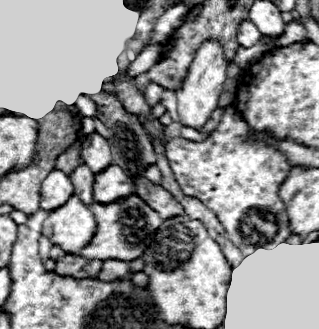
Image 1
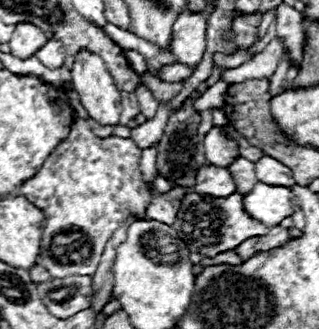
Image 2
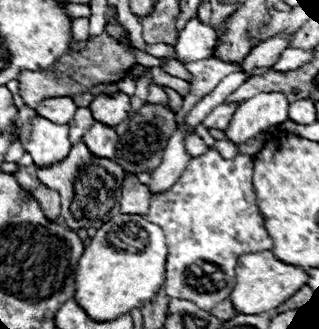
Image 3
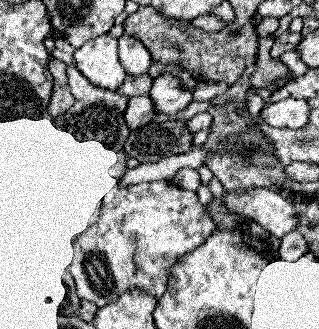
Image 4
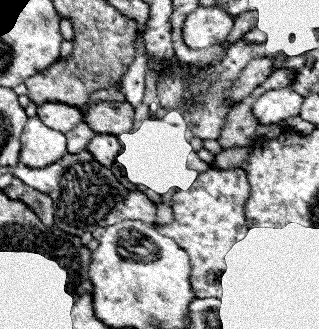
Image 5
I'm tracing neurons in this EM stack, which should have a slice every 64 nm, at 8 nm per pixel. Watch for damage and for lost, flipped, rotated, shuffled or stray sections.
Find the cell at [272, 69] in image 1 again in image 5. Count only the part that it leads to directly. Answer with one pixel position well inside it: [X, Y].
[304, 193]

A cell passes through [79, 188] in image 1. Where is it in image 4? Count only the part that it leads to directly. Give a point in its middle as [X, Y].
[131, 87]

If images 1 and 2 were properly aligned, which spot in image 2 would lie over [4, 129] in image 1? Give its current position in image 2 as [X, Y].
[303, 107]

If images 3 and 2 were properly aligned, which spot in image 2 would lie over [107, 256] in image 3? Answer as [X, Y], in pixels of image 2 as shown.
[164, 271]

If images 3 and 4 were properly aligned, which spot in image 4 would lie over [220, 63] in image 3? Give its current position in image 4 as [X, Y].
[278, 141]

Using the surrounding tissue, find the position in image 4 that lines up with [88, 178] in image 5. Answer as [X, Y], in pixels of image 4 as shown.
[108, 120]

